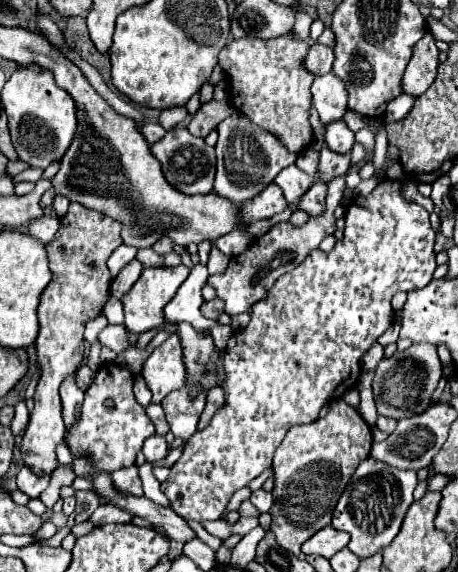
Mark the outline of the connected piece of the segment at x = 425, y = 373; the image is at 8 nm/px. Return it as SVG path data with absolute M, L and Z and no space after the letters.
M415 343L397 357L383 357L375 369L373 379L373 399L377 413L393 419L419 415L429 407L431 393L441 379L441 361L437 357L437 347L429 343Z

